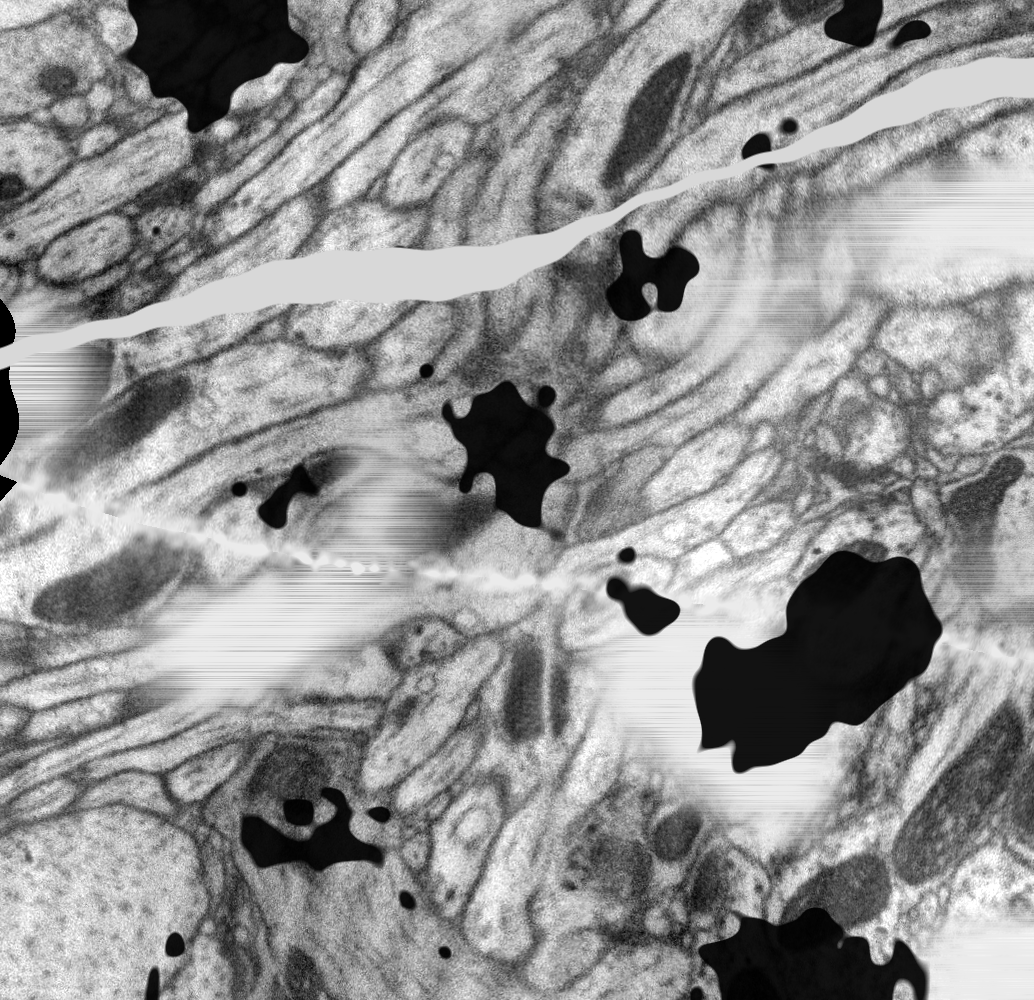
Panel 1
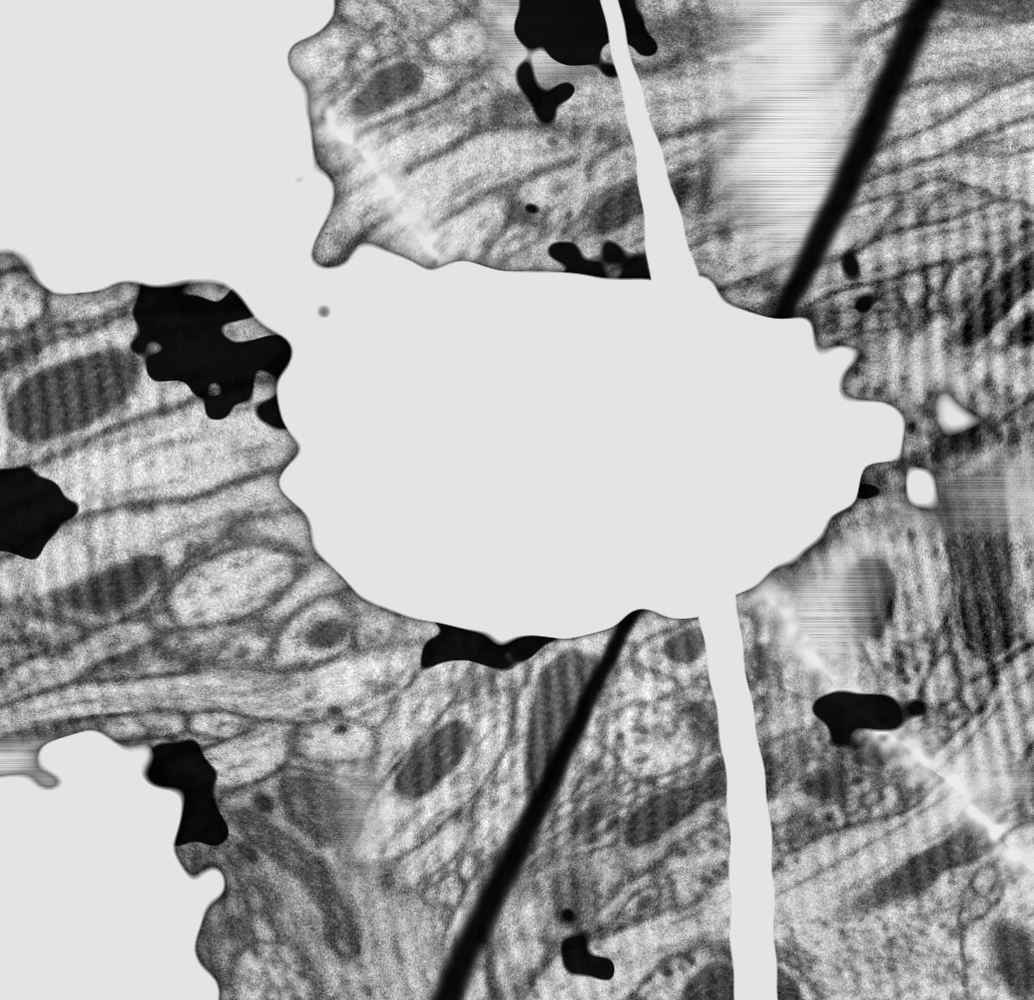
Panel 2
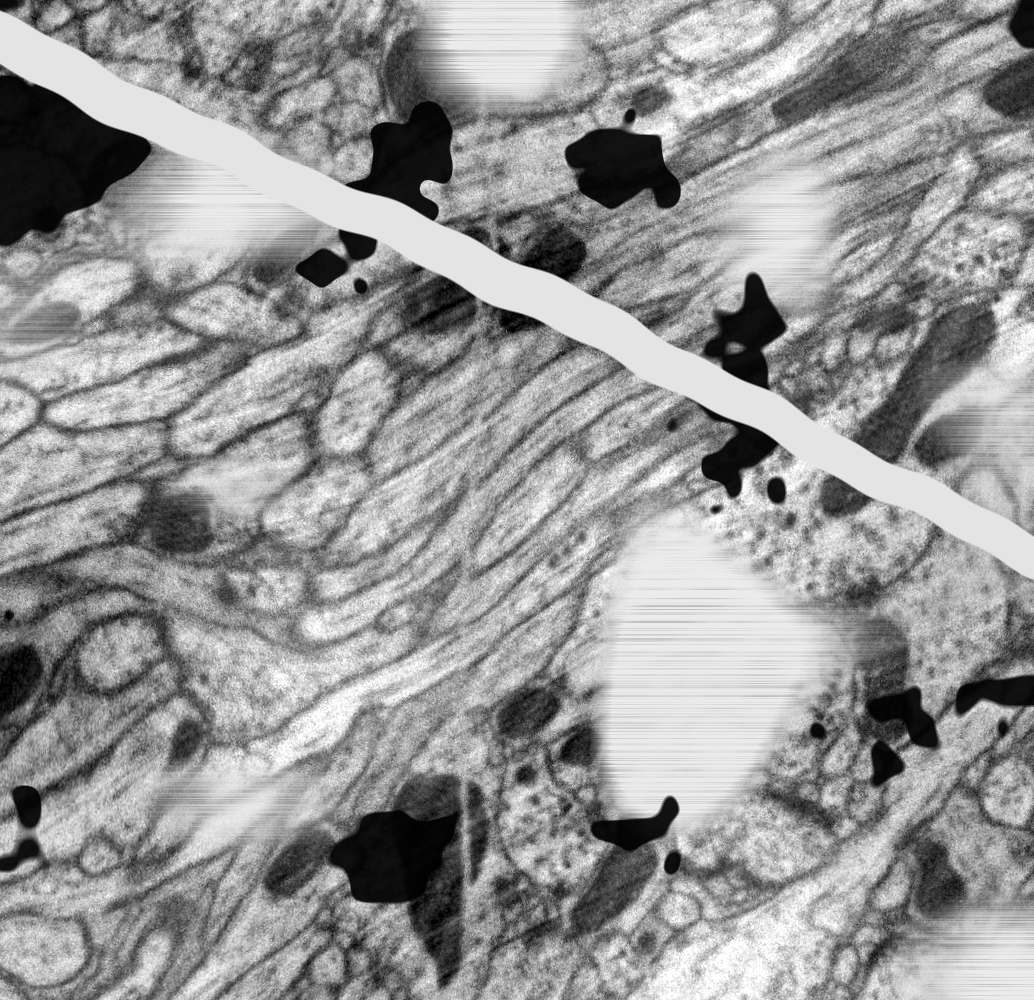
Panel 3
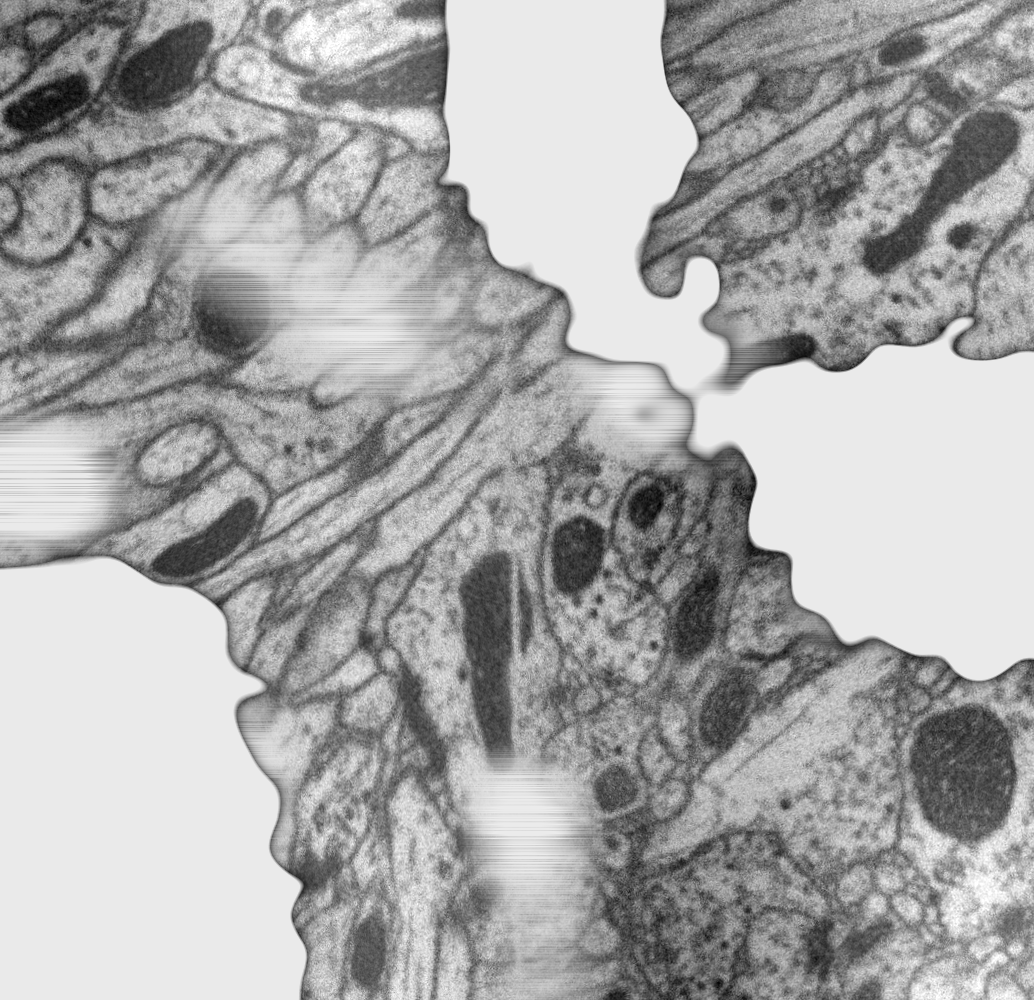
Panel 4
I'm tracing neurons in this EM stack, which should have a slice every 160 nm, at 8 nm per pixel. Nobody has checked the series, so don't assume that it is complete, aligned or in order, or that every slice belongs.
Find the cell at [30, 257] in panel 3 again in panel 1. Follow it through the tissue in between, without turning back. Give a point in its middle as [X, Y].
[70, 112]

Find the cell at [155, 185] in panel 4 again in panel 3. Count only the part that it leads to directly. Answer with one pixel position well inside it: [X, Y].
[149, 396]

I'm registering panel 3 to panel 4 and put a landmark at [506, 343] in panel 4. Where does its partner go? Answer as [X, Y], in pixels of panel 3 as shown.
[462, 617]

